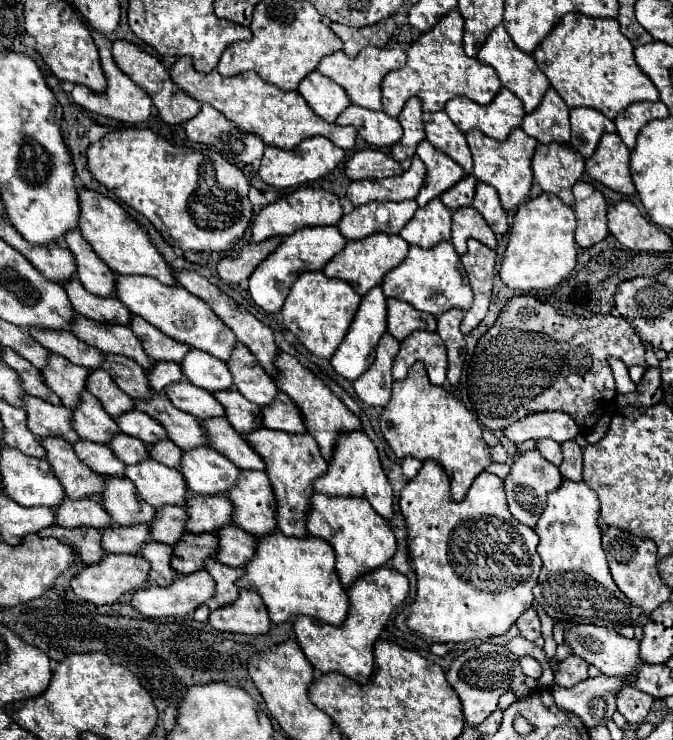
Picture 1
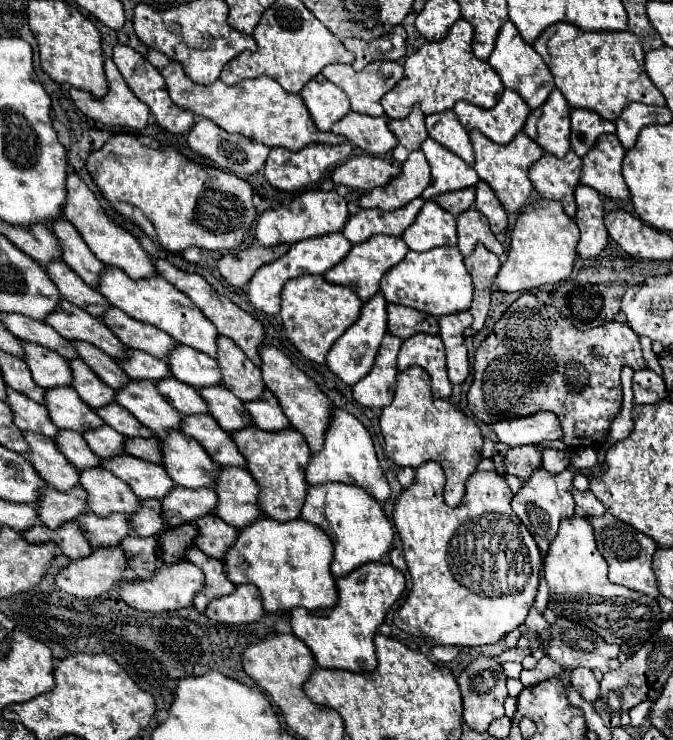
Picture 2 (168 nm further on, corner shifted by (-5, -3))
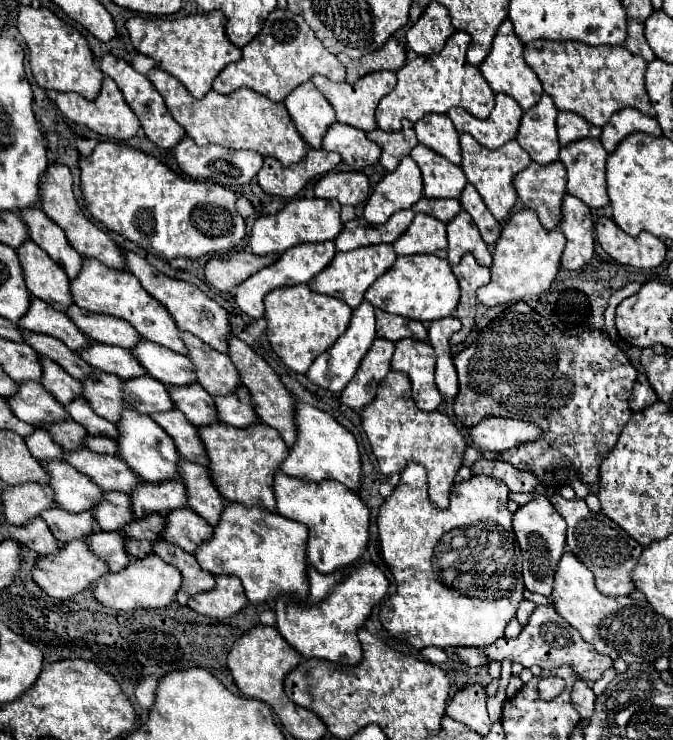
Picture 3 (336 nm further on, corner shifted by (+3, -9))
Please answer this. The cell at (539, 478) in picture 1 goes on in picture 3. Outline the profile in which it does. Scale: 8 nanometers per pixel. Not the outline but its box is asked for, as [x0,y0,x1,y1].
[513,495,565,597]

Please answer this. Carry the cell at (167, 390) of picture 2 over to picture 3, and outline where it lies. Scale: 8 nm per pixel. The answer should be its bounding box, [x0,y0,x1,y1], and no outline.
[123,375,175,415]

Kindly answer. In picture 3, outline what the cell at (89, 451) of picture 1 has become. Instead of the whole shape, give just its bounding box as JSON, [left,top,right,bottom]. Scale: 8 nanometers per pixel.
[25,429,63,461]

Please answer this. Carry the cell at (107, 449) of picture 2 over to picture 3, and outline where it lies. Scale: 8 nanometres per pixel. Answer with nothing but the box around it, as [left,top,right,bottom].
[43,419,85,449]

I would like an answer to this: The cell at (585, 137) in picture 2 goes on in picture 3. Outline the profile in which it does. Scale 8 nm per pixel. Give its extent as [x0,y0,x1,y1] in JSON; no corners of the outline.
[557,111,601,147]

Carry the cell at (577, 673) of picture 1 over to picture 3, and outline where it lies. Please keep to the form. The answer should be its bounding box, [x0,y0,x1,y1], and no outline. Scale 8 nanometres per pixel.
[571,679,595,719]

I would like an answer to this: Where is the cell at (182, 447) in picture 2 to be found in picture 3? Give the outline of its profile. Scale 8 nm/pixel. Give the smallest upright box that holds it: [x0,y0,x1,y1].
[115,409,177,483]

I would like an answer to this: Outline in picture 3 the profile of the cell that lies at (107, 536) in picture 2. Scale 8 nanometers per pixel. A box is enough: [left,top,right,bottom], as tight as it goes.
[39,507,97,543]

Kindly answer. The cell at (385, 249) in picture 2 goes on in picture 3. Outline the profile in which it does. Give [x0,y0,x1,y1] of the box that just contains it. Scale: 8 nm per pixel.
[307,245,397,309]

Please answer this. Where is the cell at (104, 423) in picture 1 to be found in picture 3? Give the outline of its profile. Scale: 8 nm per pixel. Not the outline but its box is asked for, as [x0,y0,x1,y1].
[7,381,69,427]

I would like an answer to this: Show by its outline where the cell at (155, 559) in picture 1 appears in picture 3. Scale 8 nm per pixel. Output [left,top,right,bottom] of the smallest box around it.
[85,531,131,573]

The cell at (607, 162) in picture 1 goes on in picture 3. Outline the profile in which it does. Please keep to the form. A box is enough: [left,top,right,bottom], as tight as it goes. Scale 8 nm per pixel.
[561,139,609,207]

